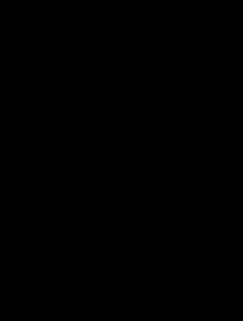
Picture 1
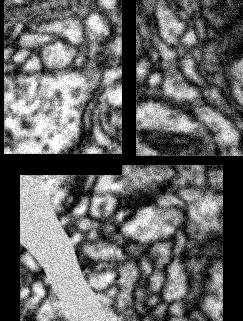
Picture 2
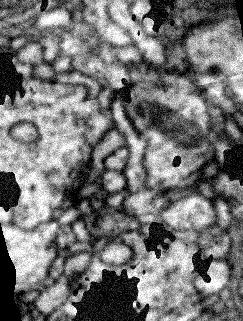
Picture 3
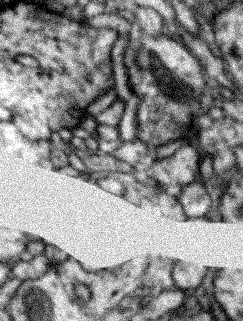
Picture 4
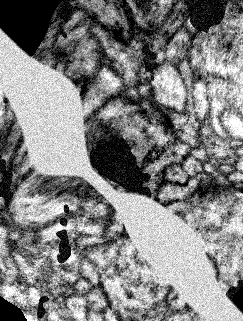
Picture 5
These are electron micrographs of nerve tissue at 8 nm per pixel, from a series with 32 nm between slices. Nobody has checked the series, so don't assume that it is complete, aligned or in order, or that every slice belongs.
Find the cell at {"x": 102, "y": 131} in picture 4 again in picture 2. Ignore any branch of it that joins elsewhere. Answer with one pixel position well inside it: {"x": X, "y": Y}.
{"x": 104, "y": 206}

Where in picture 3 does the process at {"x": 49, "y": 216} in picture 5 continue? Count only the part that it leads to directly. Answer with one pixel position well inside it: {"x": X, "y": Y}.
{"x": 173, "y": 118}

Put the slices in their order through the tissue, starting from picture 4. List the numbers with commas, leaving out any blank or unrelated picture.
4, 3, 5, 2

